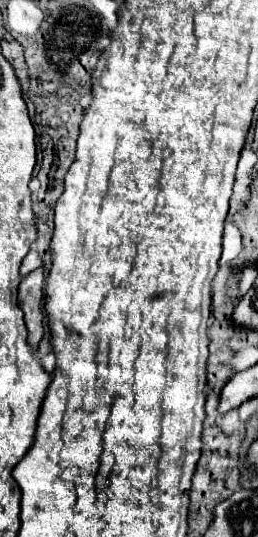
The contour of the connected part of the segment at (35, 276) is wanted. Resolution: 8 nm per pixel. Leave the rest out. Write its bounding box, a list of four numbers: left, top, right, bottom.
[19,269,45,349]

